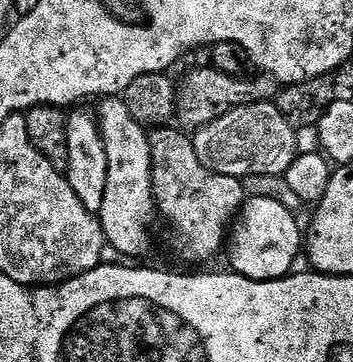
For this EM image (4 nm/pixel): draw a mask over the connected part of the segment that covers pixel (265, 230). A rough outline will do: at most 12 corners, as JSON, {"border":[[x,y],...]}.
{"border":[[246,197],[227,235],[232,273],[286,277],[303,226],[277,198]]}

